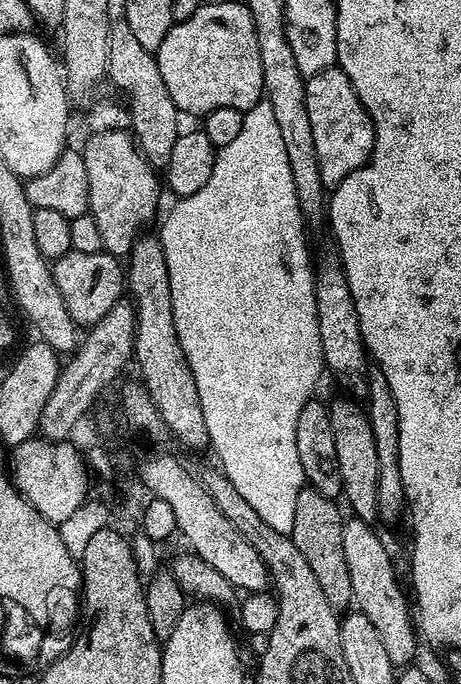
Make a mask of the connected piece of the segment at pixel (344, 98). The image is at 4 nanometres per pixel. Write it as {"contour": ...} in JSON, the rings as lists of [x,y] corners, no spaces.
{"contour":[[[338,66],[307,77],[306,115],[310,117],[310,134],[314,134],[314,150],[318,174],[322,174],[325,189],[339,186],[354,170],[367,164],[372,157],[374,126],[370,114],[362,106],[350,78]]]}

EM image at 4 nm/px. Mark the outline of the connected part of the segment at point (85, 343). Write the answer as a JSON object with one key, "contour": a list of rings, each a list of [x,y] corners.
{"contour":[[[121,302],[110,306],[110,311],[98,318],[98,322],[91,325],[83,333],[82,339],[79,342],[79,347],[76,348],[72,361],[63,365],[58,382],[54,382],[54,390],[50,394],[50,399],[46,402],[46,406],[42,406],[42,414],[40,415],[40,426],[38,429],[39,435],[45,440],[67,441],[68,436],[76,428],[76,423],[83,418],[84,415],[93,411],[92,403],[96,400],[96,395],[103,388],[108,388],[120,375],[124,372],[124,367],[127,364],[131,365],[134,360],[134,338],[136,337],[136,310],[131,303]]]}

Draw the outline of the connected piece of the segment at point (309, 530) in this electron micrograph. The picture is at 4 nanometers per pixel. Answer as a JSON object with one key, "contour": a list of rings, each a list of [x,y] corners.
{"contour":[[[305,487],[298,494],[298,506],[294,510],[294,526],[290,533],[294,546],[302,550],[307,564],[326,594],[326,602],[337,610],[344,610],[353,603],[350,586],[350,570],[346,570],[346,556],[342,550],[342,530],[345,517],[340,516],[341,505],[336,500],[318,494],[310,487]]]}

